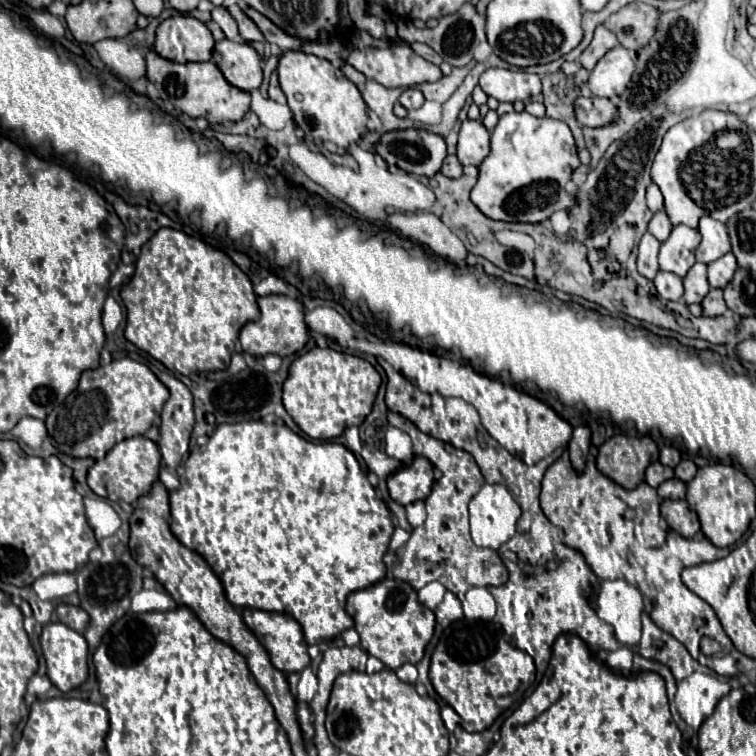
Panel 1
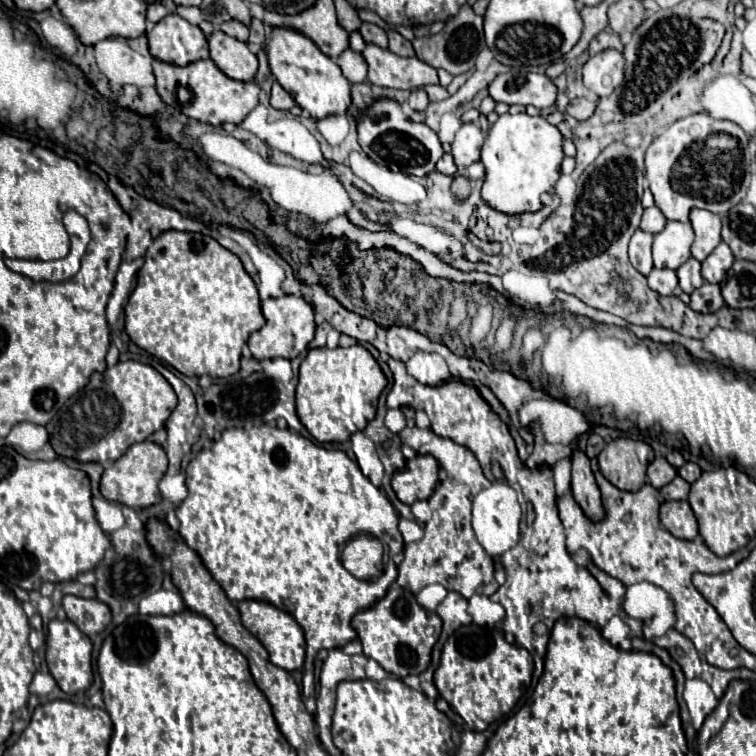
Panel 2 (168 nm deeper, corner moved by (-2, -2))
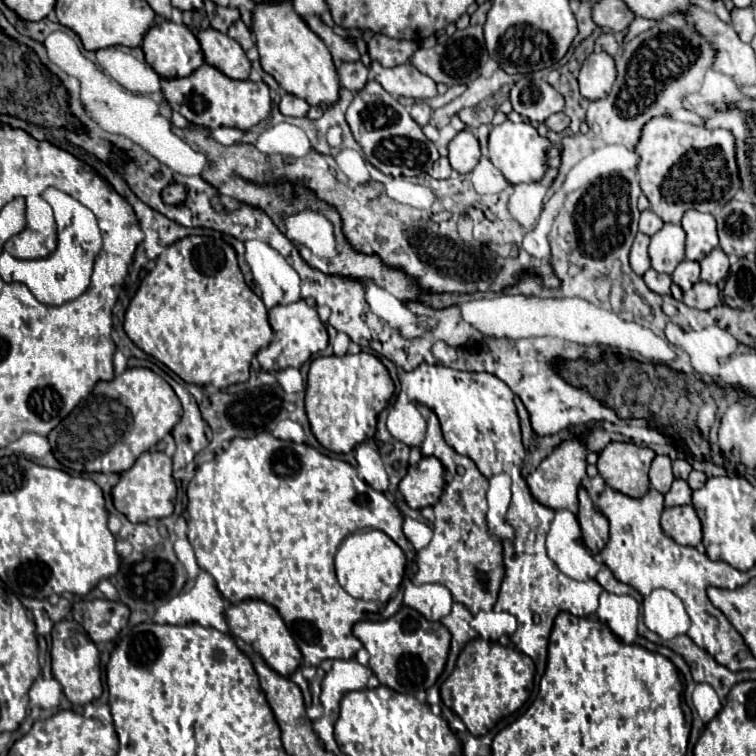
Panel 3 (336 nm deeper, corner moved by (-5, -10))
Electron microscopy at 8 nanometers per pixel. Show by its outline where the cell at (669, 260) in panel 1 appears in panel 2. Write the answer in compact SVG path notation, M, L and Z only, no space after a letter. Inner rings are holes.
M666 222L662 232L654 234L652 256L654 268L678 270L690 258L690 246L694 242L694 230L690 224Z

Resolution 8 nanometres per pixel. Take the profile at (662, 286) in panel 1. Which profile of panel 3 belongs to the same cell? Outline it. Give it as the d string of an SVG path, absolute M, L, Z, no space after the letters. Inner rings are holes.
M651 268L651 270L645 272L643 280L645 280L645 284L649 286L649 290L653 290L655 294L659 294L659 296L669 296L669 294L671 294L671 290L669 290L671 284L673 284L671 276L659 274L659 272L655 272L655 270Z

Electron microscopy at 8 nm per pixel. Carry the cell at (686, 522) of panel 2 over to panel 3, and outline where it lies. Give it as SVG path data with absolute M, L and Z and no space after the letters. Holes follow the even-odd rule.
M693 506L665 508L661 516L663 532L683 546L697 546L701 542L701 522Z

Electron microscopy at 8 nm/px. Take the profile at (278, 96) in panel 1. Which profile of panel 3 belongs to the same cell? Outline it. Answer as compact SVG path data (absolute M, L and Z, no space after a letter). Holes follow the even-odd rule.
M283 94L279 102L279 110L285 116L305 116L309 110L309 104L293 94Z

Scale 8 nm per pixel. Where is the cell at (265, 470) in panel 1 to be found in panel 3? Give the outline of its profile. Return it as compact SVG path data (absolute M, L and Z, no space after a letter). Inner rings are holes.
M261 432L253 438L233 438L227 450L195 470L187 486L187 498L187 536L195 550L197 564L213 576L217 590L231 604L261 598L275 606L299 642L297 646L307 666L319 666L327 658L353 658L361 648L361 642L351 632L353 624L359 620L387 620L401 608L401 594L383 606L381 602L365 602L349 596L337 582L333 566L335 552L339 544L357 530L375 528L385 532L403 550L413 548L401 530L403 516L395 504L391 504L383 492L359 480L357 470L345 460L329 458L307 444L279 440L270 432Z

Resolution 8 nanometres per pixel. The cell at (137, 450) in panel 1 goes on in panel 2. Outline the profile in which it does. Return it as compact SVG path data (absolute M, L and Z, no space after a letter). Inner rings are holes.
M150 440L132 444L122 458L118 458L110 468L104 470L102 480L100 480L100 492L104 498L130 506L130 508L154 506L162 500L158 484L162 476L166 474L166 466L168 466L168 460L166 460L166 452L162 450L162 446Z

